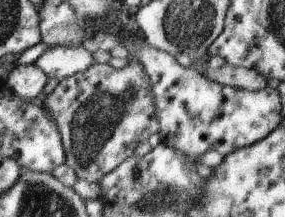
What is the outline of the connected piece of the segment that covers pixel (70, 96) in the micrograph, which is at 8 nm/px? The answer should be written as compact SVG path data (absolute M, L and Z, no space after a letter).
M135 58L128 59L127 65L121 69L113 69L107 63L94 62L87 70L60 80L43 101L42 107L59 131L65 154L64 163L75 172L77 179L85 180L89 184L99 182L105 174L119 166L120 162L133 155L133 150L139 142L145 142L158 130L149 78Z

